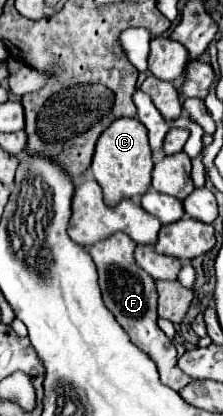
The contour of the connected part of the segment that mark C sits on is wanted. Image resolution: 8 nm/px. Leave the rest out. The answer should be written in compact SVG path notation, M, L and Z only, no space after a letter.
M118 118L98 138L96 152L92 158L92 176L96 178L96 182L104 192L106 206L116 206L124 198L142 196L150 188L152 168L154 168L152 150L148 146L146 126L142 126L140 120Z

